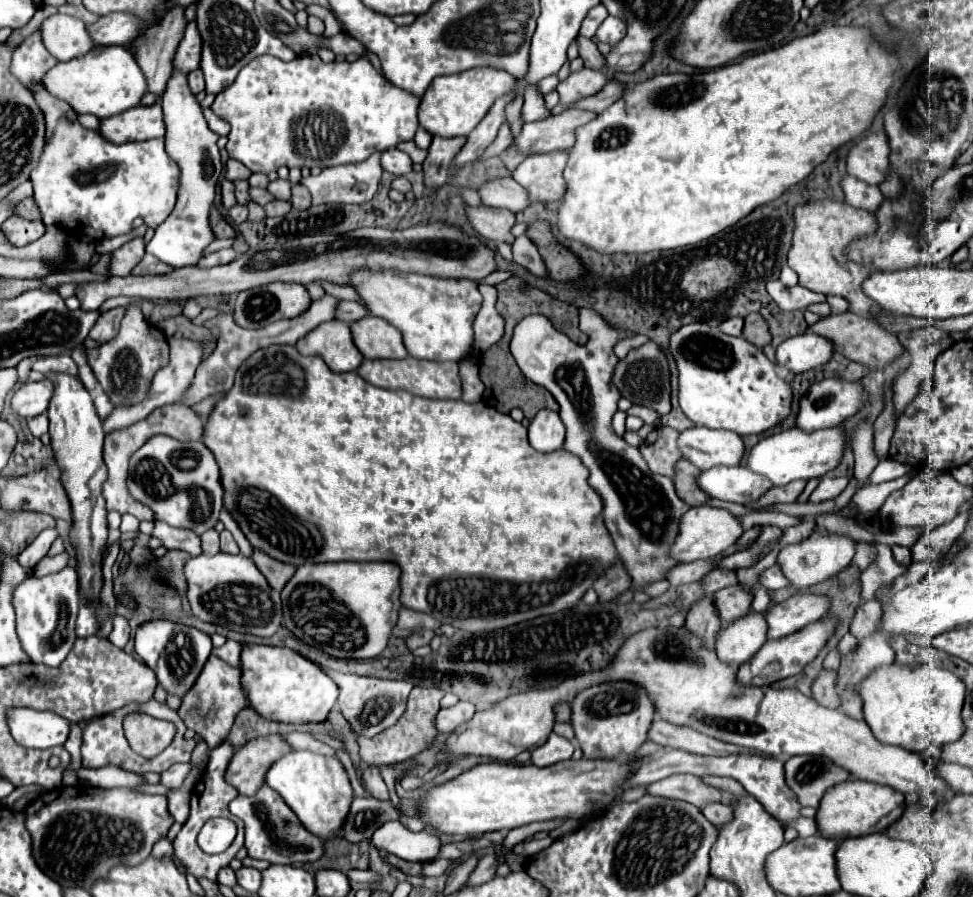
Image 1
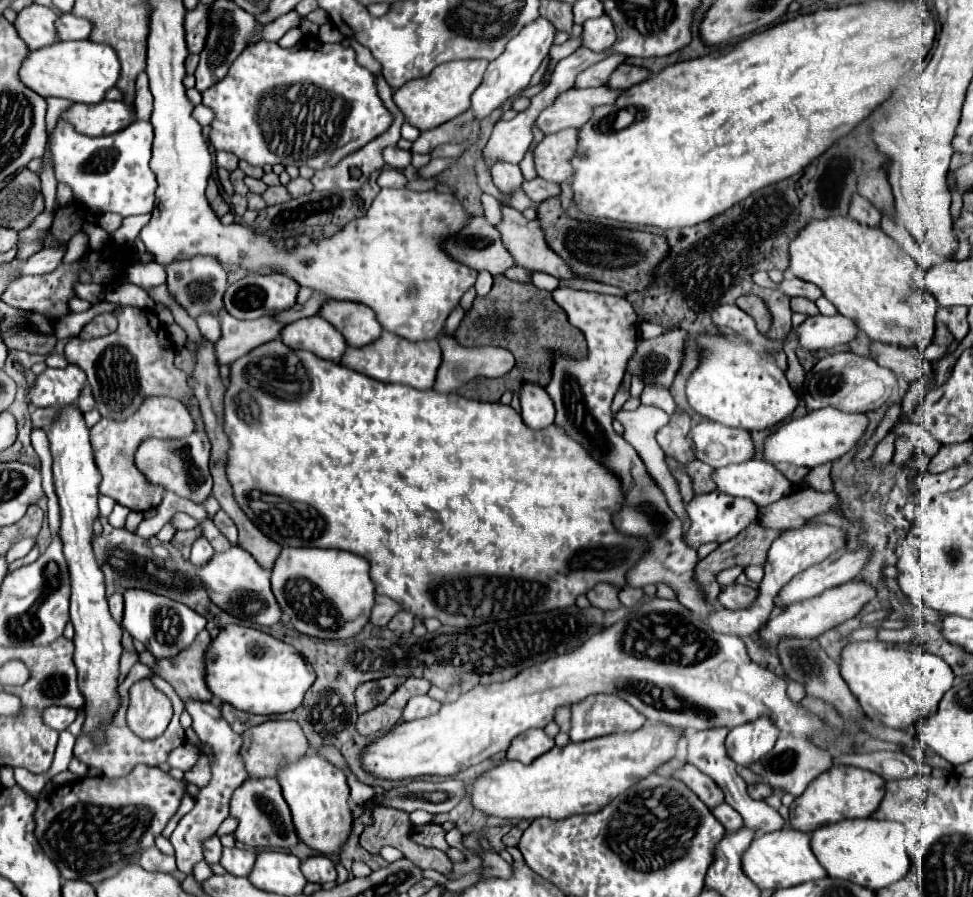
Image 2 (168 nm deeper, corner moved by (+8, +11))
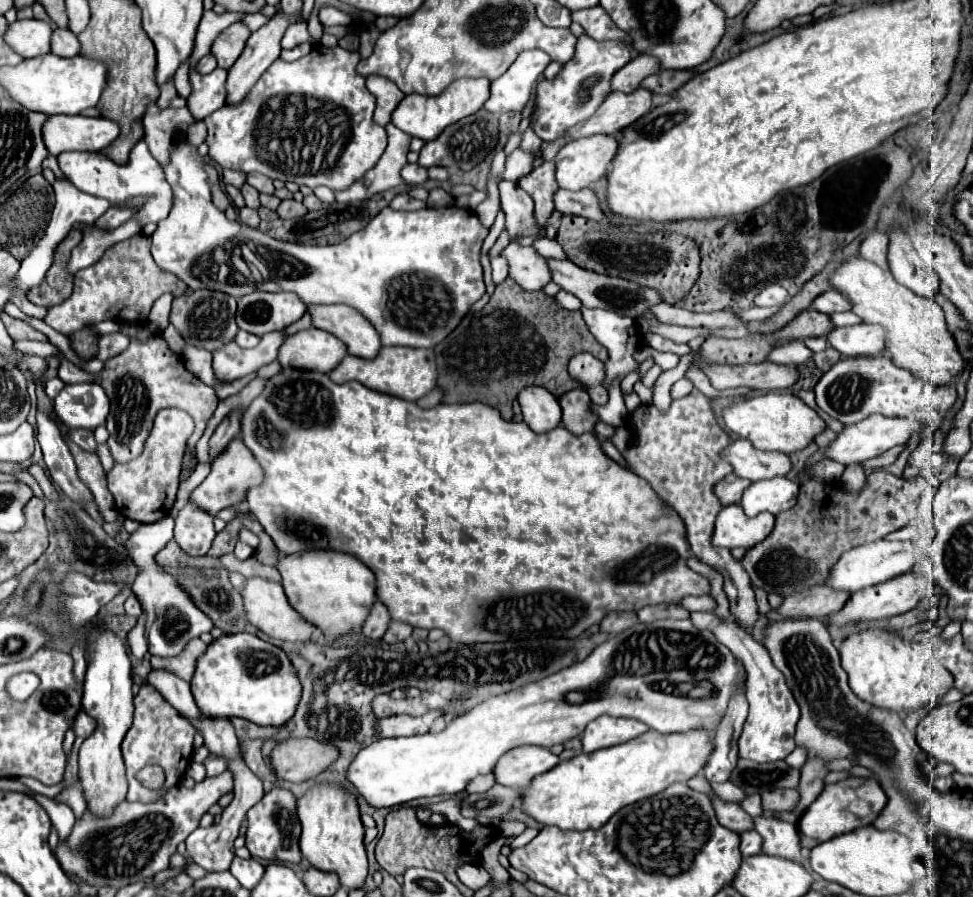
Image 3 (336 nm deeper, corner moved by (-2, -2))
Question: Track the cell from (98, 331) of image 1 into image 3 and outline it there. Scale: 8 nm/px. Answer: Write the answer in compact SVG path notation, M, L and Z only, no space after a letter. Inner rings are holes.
M109 333L99 337L99 351L97 351L97 359L105 361L113 355L119 355L125 347L129 345L129 337L123 333Z

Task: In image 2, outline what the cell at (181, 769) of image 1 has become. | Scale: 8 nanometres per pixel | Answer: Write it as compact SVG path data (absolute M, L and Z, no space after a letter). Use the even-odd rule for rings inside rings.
M185 742L179 748L175 748L169 754L169 766L171 768L181 768L181 770L191 770L199 760L199 748Z

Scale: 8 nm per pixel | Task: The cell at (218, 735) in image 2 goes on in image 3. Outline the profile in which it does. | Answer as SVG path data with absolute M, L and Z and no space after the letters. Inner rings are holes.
M151 671L149 683L157 687L157 691L183 715L189 719L205 719L205 715L199 711L189 683L179 679L177 675L171 675L167 671Z

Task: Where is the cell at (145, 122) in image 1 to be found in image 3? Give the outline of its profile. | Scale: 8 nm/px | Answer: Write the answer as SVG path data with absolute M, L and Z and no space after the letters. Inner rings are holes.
M51 115L43 125L45 147L51 155L63 151L101 151L119 137L119 125L107 117Z

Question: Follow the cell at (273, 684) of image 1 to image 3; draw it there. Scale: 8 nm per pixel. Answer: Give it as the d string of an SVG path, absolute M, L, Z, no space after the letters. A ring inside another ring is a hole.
M249 633L223 635L215 639L197 661L191 681L197 707L207 717L243 717L257 725L285 725L301 701L301 683L297 669L283 649L261 641Z

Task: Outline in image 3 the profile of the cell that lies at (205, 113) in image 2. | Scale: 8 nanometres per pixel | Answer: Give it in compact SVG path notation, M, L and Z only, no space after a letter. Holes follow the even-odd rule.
M197 121L193 125L189 125L187 129L187 139L193 143L193 145L201 145L207 137L207 125L203 121Z

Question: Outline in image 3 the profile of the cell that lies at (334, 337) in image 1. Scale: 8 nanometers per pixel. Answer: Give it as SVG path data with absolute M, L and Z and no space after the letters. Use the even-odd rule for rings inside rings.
M311 327L285 339L279 349L279 363L283 367L329 373L345 355L347 347L343 341L323 329Z

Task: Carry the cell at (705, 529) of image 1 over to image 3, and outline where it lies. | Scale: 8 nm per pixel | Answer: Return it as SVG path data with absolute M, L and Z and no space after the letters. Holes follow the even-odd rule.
M727 505L719 511L711 543L715 547L755 547L773 529L775 517L771 513L761 513L757 517L747 517L739 505Z

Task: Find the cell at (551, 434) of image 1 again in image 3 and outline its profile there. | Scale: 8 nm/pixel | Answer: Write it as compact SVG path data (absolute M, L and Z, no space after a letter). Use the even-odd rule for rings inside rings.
M525 387L517 399L523 411L523 421L535 433L547 433L561 425L561 407L557 397L543 387Z

